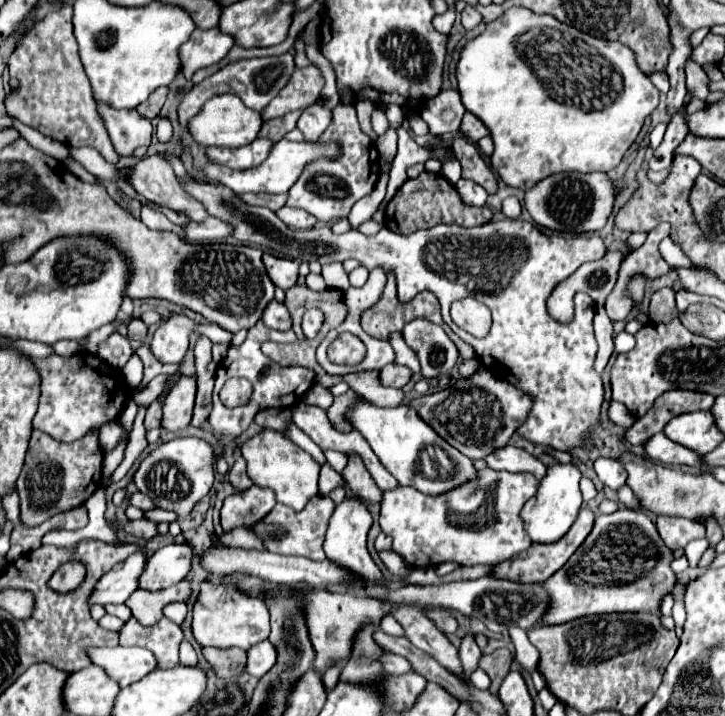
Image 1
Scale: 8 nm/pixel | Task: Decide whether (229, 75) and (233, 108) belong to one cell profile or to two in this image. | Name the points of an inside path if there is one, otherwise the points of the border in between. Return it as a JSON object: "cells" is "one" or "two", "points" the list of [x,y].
{"cells":"two","points":[[188,130],[189,121],[202,111],[202,106],[205,106],[209,99],[223,93],[238,95],[247,107],[262,114]]}

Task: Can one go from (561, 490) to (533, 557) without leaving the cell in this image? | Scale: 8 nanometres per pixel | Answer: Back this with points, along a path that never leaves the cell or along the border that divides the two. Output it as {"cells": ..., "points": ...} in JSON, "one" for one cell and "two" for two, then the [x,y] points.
{"cells":"two","points":[[533,543],[553,544],[555,541],[561,540],[561,537],[564,537],[565,533],[569,532],[573,523],[577,520],[583,505]]}

